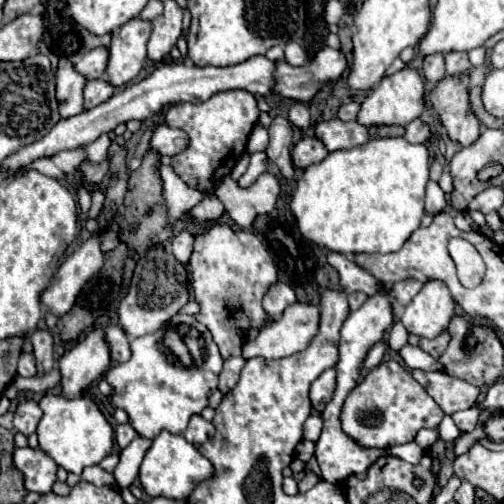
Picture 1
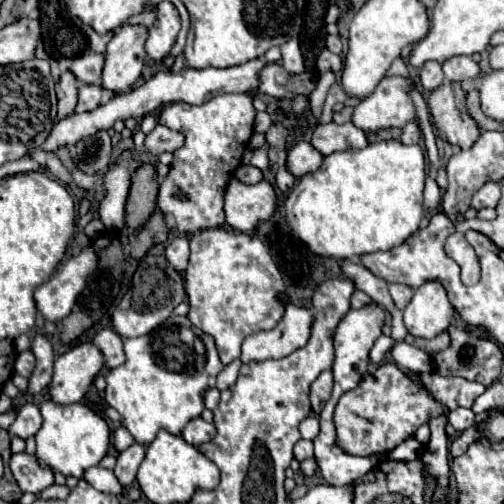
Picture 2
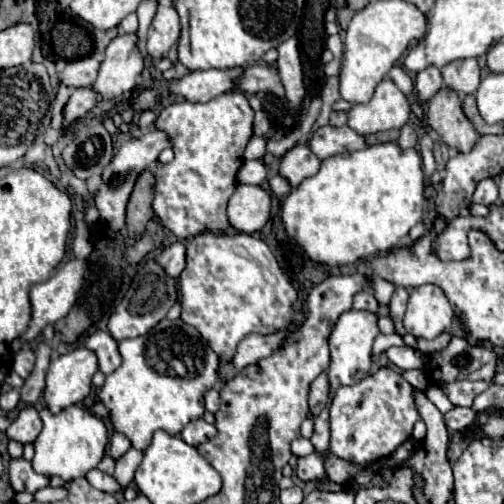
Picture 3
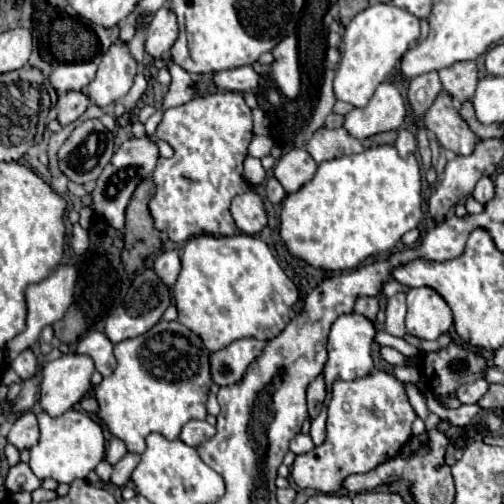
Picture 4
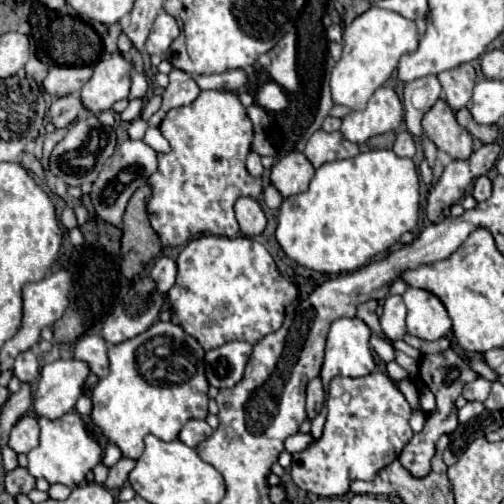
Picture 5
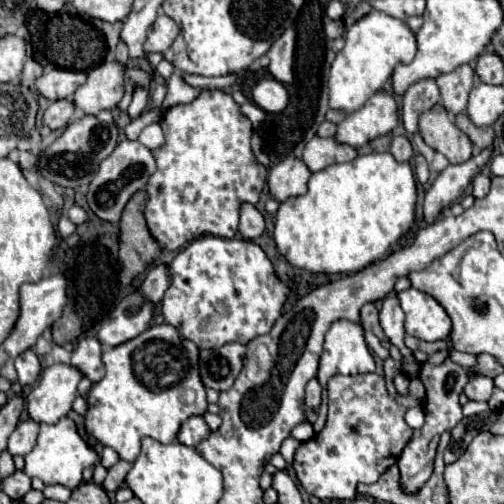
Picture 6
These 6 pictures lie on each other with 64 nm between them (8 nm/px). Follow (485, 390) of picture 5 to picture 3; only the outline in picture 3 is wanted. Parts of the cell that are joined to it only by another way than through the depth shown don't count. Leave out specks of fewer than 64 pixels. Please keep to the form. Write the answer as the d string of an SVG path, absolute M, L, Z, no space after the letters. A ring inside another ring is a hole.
M460 380L456 384L444 384L442 390L444 394L452 400L454 406L472 406L474 398L488 388L488 382L470 382L470 380Z

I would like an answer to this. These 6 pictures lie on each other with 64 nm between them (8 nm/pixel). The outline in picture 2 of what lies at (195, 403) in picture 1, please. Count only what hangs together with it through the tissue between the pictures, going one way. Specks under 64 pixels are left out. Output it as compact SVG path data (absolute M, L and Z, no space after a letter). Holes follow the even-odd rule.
M170 318L166 322L162 322L156 330L152 330L150 334L138 336L138 338L130 338L124 340L124 354L126 354L126 362L118 368L114 368L112 372L106 372L106 390L104 390L104 400L108 406L116 408L122 416L122 426L134 436L134 440L138 444L148 446L158 430L166 430L170 434L182 434L184 426L198 418L204 410L204 392L208 388L214 388L216 384L216 376L222 372L224 364L218 358L214 340L210 336L204 334L204 338L200 336L200 332L186 320L186 318ZM182 332L190 332L192 342L186 344L182 340Z

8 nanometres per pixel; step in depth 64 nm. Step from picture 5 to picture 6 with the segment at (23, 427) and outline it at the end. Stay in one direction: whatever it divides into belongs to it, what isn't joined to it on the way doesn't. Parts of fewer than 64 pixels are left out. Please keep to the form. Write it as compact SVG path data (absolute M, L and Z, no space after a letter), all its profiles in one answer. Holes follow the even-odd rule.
M22 420L16 430L10 434L10 440L8 440L8 452L12 456L24 456L28 454L34 444L36 444L36 438L38 438L38 424L34 420Z

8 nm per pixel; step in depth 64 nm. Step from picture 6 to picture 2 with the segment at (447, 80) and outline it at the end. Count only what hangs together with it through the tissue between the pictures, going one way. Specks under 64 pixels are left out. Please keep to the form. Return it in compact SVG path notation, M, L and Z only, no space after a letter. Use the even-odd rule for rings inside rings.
M454 56L452 60L446 60L442 64L444 76L450 82L466 82L466 80L476 80L480 74L478 64L470 56Z

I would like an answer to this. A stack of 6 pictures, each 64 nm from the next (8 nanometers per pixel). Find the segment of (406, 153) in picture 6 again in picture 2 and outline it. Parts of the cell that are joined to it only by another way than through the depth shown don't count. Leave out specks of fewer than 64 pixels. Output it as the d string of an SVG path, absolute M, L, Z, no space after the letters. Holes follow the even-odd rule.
M408 122L408 124L404 126L404 130L402 130L400 142L402 142L402 144L420 144L420 140L422 140L422 132L420 132L418 124L416 124L416 122Z

